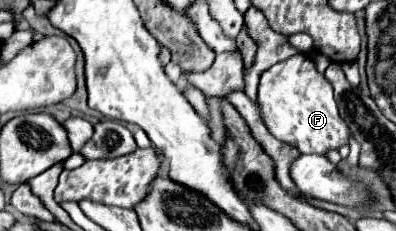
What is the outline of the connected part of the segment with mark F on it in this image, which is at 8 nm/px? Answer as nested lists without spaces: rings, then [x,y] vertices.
[[[294,54],[262,72],[258,104],[262,122],[272,132],[272,136],[298,148],[300,154],[326,156],[330,150],[350,144],[350,130],[338,114],[330,82],[316,70],[312,58],[306,54]]]

